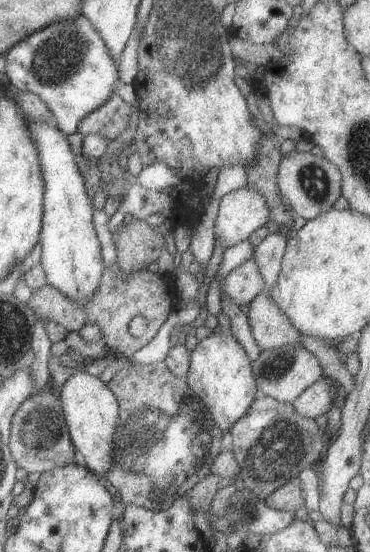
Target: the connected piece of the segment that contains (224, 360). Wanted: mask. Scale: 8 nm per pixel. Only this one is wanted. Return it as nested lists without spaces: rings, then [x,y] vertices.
[[[217,326],[196,348],[189,352],[189,370],[186,382],[190,392],[202,402],[210,414],[214,428],[222,434],[229,432],[239,418],[246,414],[254,401],[257,388],[250,368],[251,361],[242,346],[231,336],[230,332]]]

